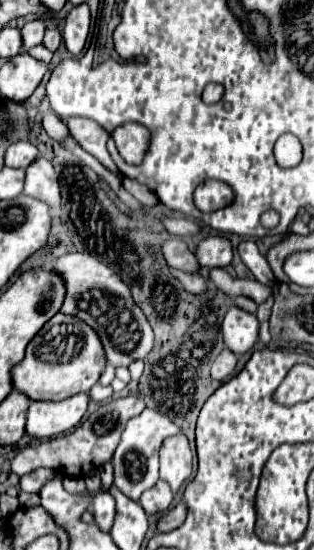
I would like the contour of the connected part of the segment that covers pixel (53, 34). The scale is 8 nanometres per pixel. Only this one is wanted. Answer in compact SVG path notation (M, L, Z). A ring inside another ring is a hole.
M49 27L49 29L45 31L43 45L45 45L51 53L55 53L55 51L57 51L57 47L61 45L61 31L59 31L57 27Z

